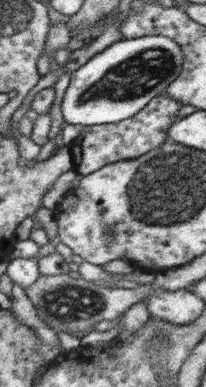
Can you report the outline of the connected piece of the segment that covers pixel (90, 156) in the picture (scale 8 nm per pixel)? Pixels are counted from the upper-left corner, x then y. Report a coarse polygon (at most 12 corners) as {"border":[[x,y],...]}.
{"border":[[161,93],[132,119],[81,127],[82,176],[166,143],[181,106]]}

